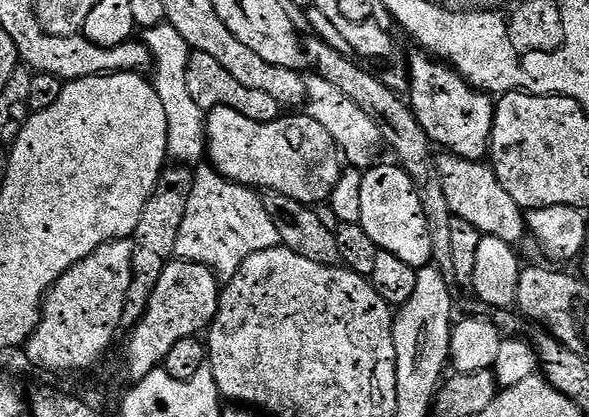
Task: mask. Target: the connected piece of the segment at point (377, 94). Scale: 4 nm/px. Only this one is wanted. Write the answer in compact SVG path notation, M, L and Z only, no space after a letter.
M322 38L306 39L304 46L312 60L312 67L319 71L334 86L335 92L341 93L349 102L355 103L369 115L370 119L382 131L385 146L394 150L393 158L412 177L416 189L420 193L420 201L424 205L424 215L430 222L432 245L434 246L433 262L442 271L447 281L457 280L456 264L452 261L452 225L455 217L450 211L448 197L442 184L442 176L438 173L436 151L430 142L428 133L420 125L409 102L397 90L386 82L385 78L377 77L361 67L349 54L342 54L328 45Z

